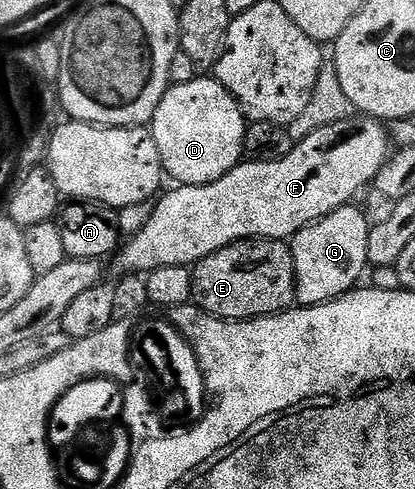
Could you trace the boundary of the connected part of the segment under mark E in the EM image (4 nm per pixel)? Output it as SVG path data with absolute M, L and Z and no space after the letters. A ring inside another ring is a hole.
M257 238L246 242L235 242L233 246L222 248L201 262L192 270L194 302L206 314L216 318L226 318L229 322L243 322L249 318L266 318L273 314L283 314L293 309L296 302L298 283L296 269L289 243L284 240Z

